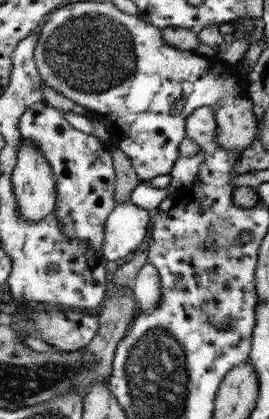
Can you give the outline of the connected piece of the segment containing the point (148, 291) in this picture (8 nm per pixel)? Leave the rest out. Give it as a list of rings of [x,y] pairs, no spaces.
[[[149,262],[142,266],[132,289],[138,304],[136,314],[149,313],[157,308],[161,297],[161,277],[157,267]]]

